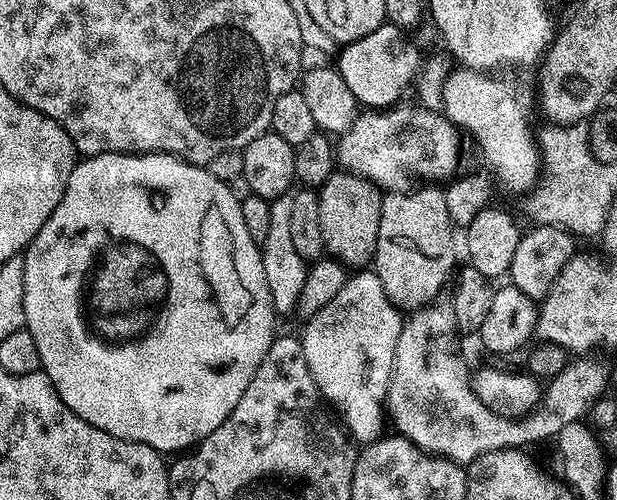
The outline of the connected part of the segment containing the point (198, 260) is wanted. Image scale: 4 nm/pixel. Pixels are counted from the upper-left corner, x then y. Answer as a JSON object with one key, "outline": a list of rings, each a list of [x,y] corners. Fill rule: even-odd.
{"outline":[[[103,153],[97,157],[85,157],[77,160],[70,179],[64,182],[64,194],[58,203],[58,207],[54,207],[50,219],[46,219],[46,223],[42,223],[38,235],[34,235],[34,239],[22,254],[24,258],[24,306],[26,307],[24,323],[30,331],[30,335],[34,335],[34,343],[38,347],[38,355],[40,356],[40,369],[50,379],[50,383],[54,383],[62,403],[66,403],[66,407],[70,407],[70,411],[74,411],[76,417],[86,419],[86,423],[90,423],[123,441],[146,443],[160,453],[172,455],[177,451],[191,450],[193,446],[203,441],[206,435],[210,435],[210,431],[214,431],[214,427],[221,425],[230,415],[230,411],[234,411],[234,407],[238,405],[238,399],[242,399],[242,391],[246,391],[246,387],[250,387],[250,379],[254,379],[254,371],[258,371],[262,359],[266,359],[266,351],[270,351],[274,334],[277,332],[275,329],[276,320],[278,320],[277,311],[270,299],[270,287],[266,283],[262,249],[258,242],[250,239],[250,233],[246,231],[246,219],[242,219],[240,203],[241,198],[238,196],[237,190],[226,183],[222,183],[222,179],[214,179],[214,175],[210,175],[207,167],[191,165],[189,161],[182,161],[170,153],[142,153],[139,155]]]}

